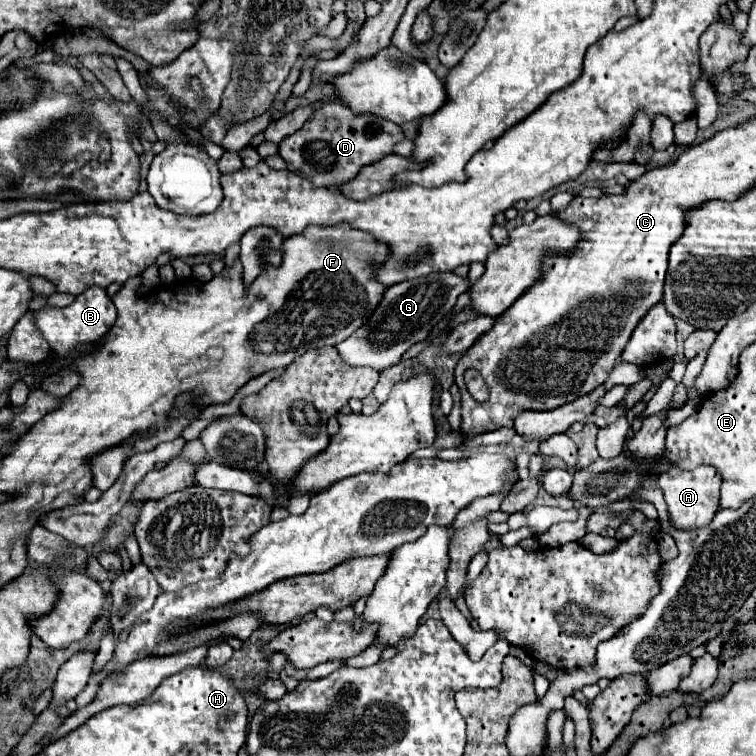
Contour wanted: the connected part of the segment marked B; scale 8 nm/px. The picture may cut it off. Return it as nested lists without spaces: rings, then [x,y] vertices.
[[[90,287],[88,291],[80,293],[72,305],[68,307],[50,307],[42,305],[34,311],[34,327],[42,333],[42,337],[48,341],[50,349],[58,357],[68,357],[76,351],[78,345],[92,345],[100,337],[104,337],[110,327],[116,321],[116,307],[112,299],[106,299],[106,291],[102,287]]]

